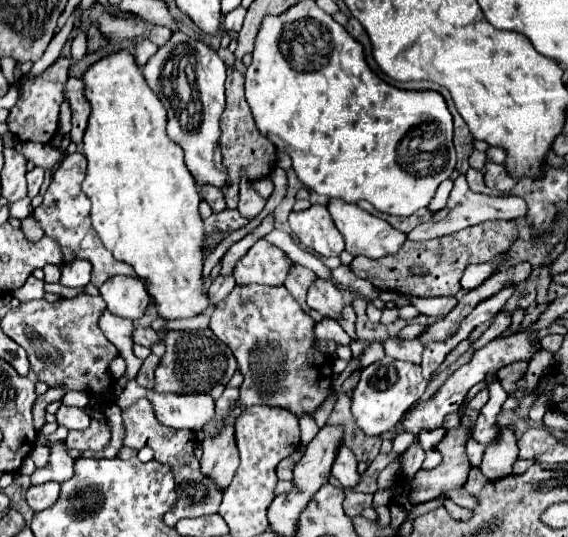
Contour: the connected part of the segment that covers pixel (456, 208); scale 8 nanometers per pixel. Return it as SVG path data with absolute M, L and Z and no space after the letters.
M460 174L456 180L454 180L454 188L450 192L450 198L448 198L448 204L446 208L438 210L434 214L434 218L426 224L420 224L418 228L414 228L412 232L408 232L408 238L410 240L428 240L428 238L440 238L440 236L446 236L446 234L452 234L452 232L458 232L462 228L468 228L468 226L474 226L482 220L514 220L514 218L522 218L526 214L526 202L524 200L518 200L516 196L486 196L486 194L474 194L470 188L468 188L468 182L466 182L466 176Z

